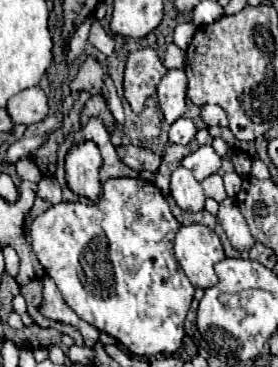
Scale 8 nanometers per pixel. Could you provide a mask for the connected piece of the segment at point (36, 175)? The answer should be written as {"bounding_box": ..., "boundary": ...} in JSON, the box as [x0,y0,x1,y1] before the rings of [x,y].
{"bounding_box":[16,158,42,183],"boundary":[[[31,158],[19,160],[16,164],[16,171],[23,180],[38,183],[42,178],[42,173]]]}

